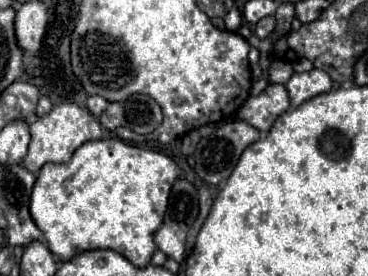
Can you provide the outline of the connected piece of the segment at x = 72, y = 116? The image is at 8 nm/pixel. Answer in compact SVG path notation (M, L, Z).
M60 103L56 107L52 107L52 111L44 117L38 117L32 125L30 125L30 135L32 135L32 141L30 141L30 147L28 147L28 153L22 161L22 165L38 175L38 171L42 169L42 165L46 163L68 163L70 157L74 155L74 151L86 143L86 141L94 141L94 139L100 139L102 137L102 127L100 123L94 119L94 115L74 103Z

